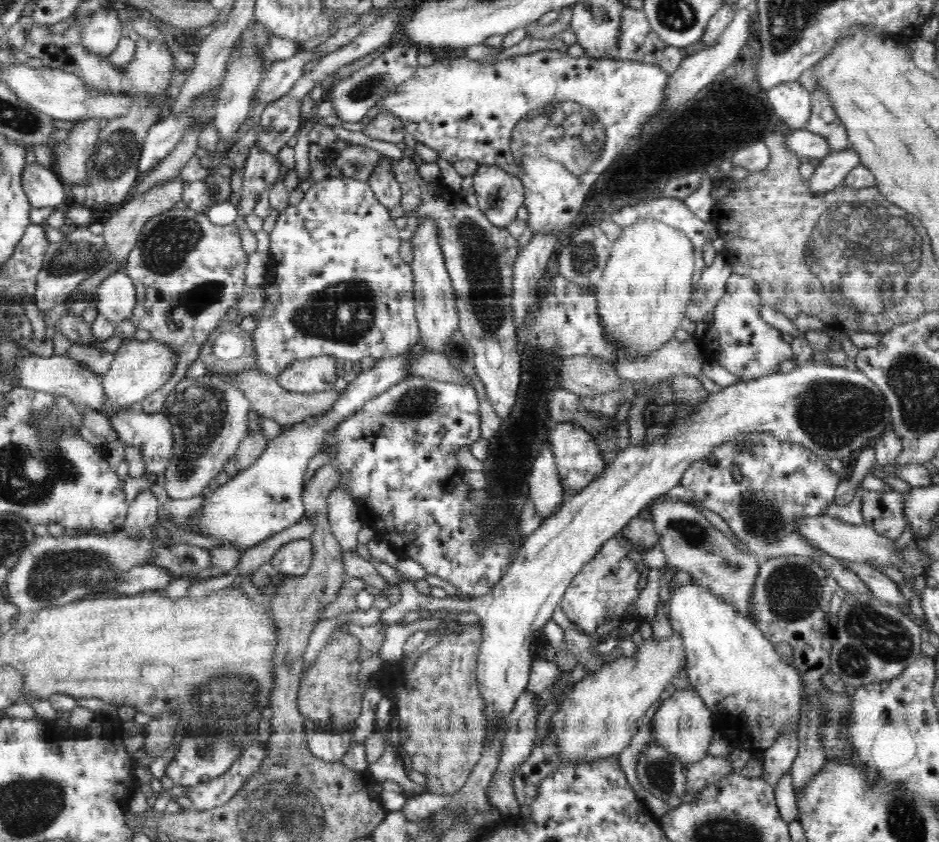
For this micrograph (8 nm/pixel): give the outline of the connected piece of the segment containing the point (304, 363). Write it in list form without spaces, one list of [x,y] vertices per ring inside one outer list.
[[[333,356],[298,359],[277,376],[277,381],[288,392],[320,393],[334,388],[339,368],[340,361]]]

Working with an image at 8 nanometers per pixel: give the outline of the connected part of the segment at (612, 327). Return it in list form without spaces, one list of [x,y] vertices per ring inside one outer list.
[[[653,218],[622,228],[595,288],[605,341],[621,348],[618,362],[645,359],[675,339],[693,291],[692,274],[699,266],[699,254],[681,230]]]

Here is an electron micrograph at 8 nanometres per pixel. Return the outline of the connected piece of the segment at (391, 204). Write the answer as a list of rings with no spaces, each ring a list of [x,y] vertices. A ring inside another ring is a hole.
[[[382,156],[380,164],[370,174],[368,180],[376,199],[390,211],[401,205],[401,188],[399,182],[391,173],[391,162],[392,159]]]

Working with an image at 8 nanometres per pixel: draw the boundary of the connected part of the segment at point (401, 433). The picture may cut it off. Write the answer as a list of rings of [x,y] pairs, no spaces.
[[[408,376],[403,381],[398,382],[398,384],[393,384],[388,390],[382,392],[382,394],[378,394],[375,398],[367,400],[361,410],[358,410],[347,420],[340,422],[337,430],[325,441],[325,446],[320,450],[321,452],[325,448],[337,448],[337,456],[330,464],[335,464],[339,468],[339,472],[341,472],[339,486],[352,497],[363,524],[370,526],[375,531],[377,539],[389,543],[400,558],[412,558],[412,560],[422,565],[426,572],[435,574],[451,582],[458,588],[457,592],[460,598],[481,597],[485,595],[506,574],[508,566],[516,558],[518,549],[520,549],[520,546],[524,542],[524,538],[518,532],[519,518],[518,522],[505,523],[502,528],[496,526],[497,534],[491,537],[490,541],[482,541],[482,536],[488,536],[482,535],[481,514],[483,513],[483,503],[476,505],[466,499],[468,492],[474,489],[470,489],[464,482],[466,470],[456,460],[455,452],[462,447],[469,449],[476,440],[480,440],[480,424],[480,410],[476,403],[474,386],[469,384],[468,380],[466,382],[440,382],[431,378]]]

